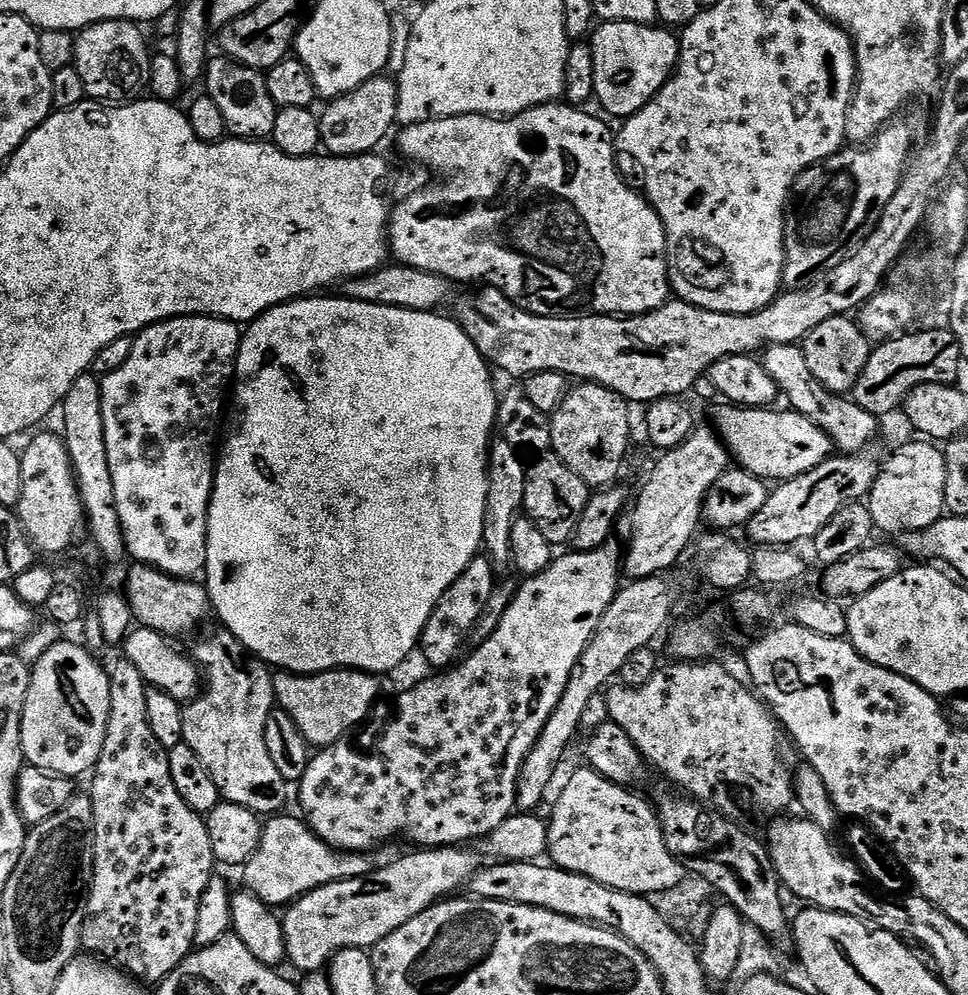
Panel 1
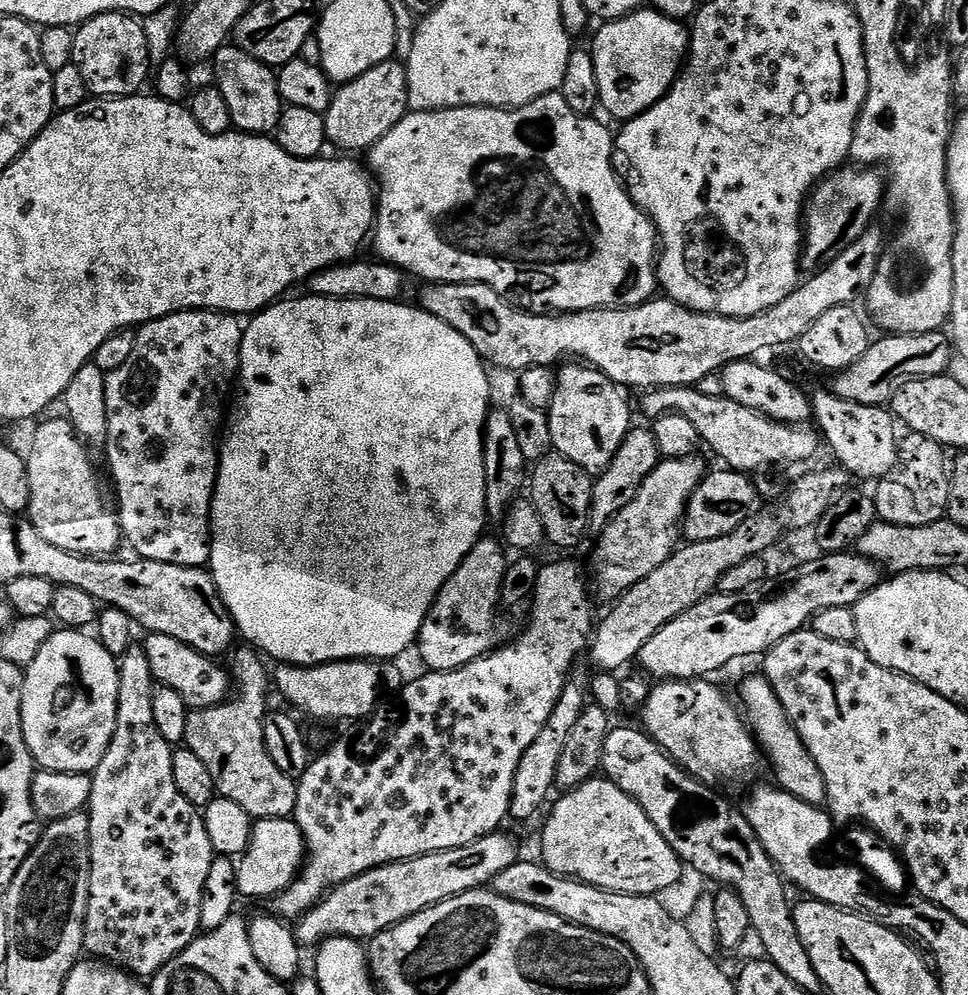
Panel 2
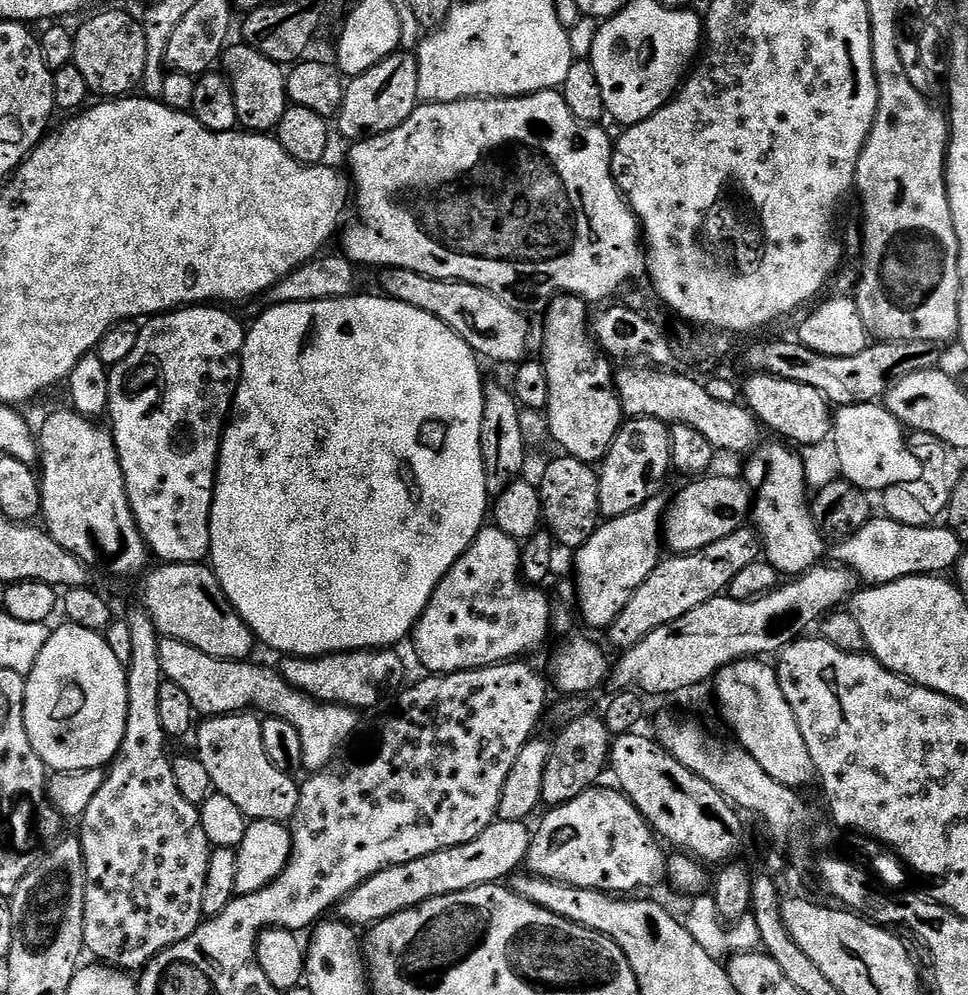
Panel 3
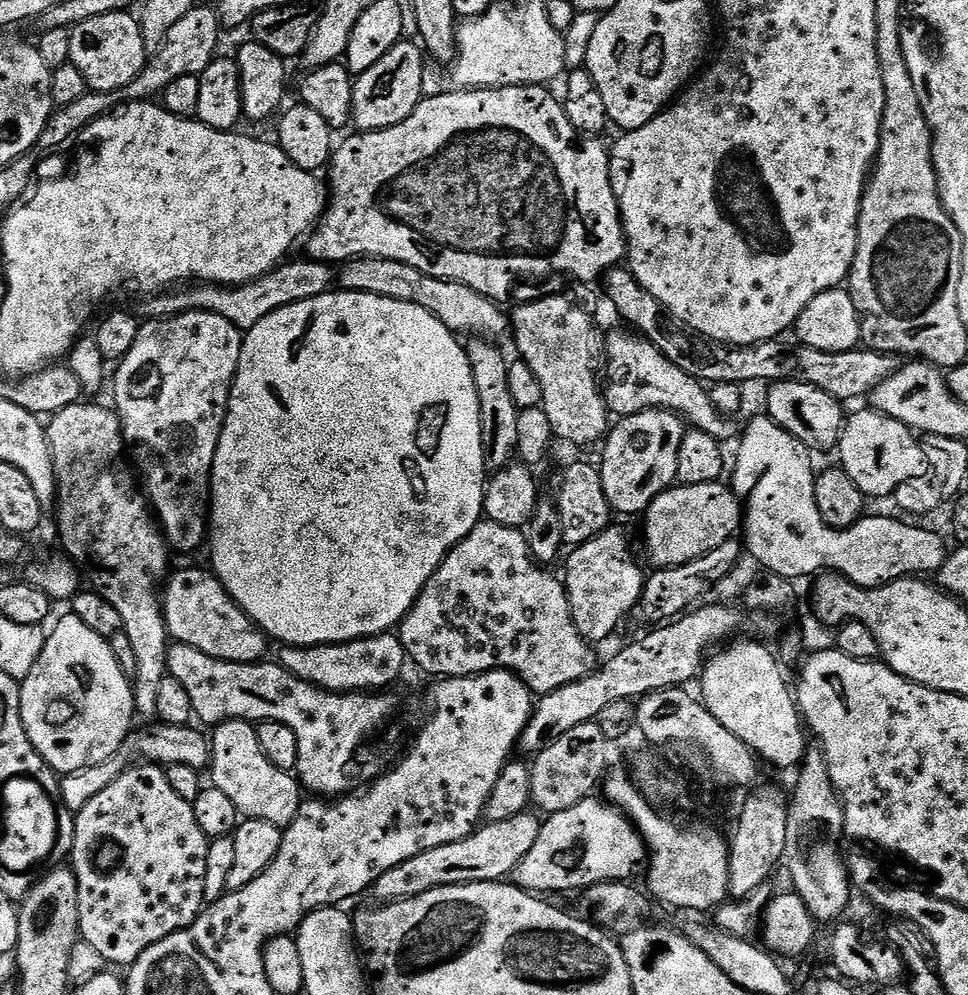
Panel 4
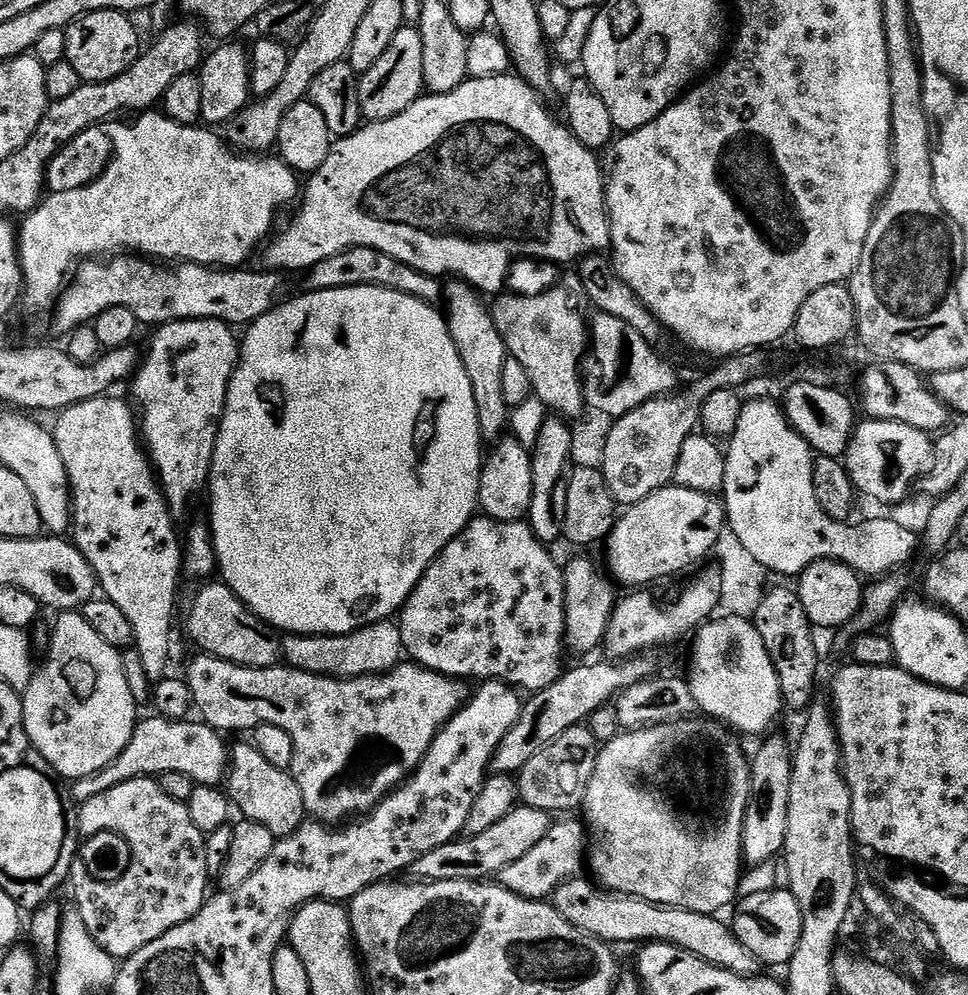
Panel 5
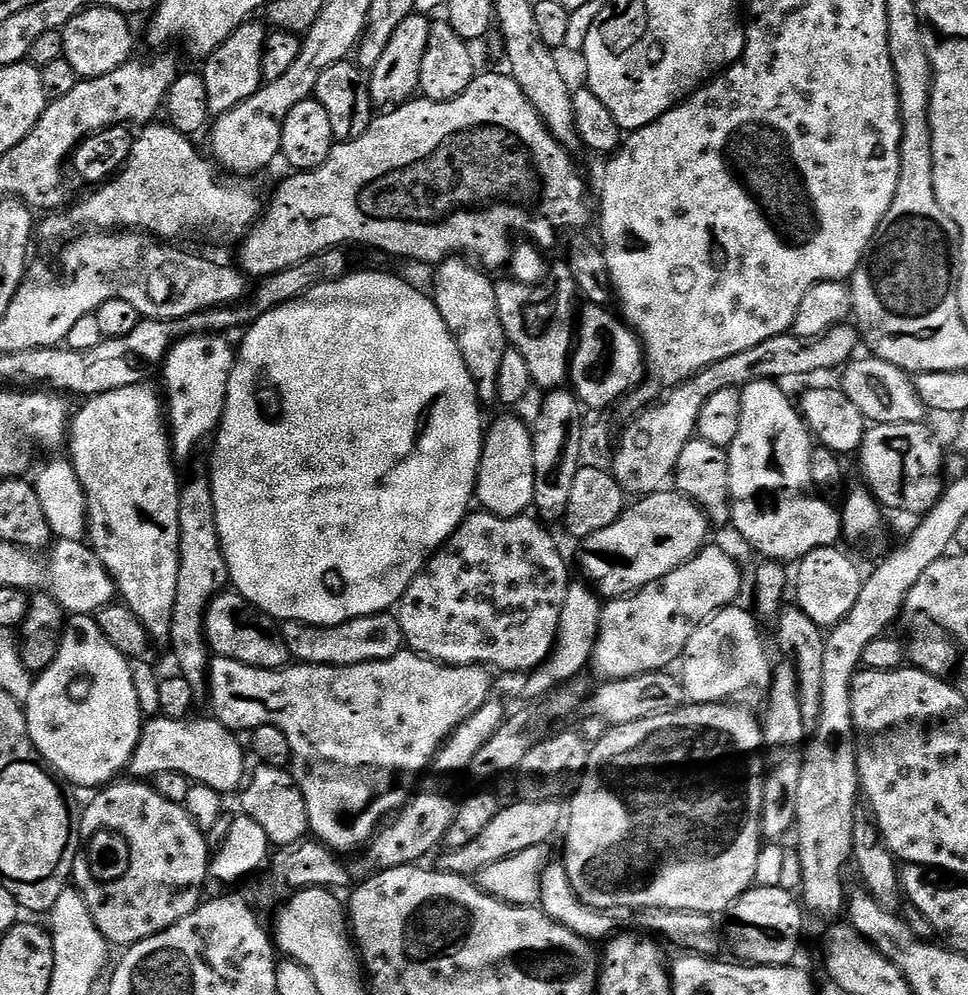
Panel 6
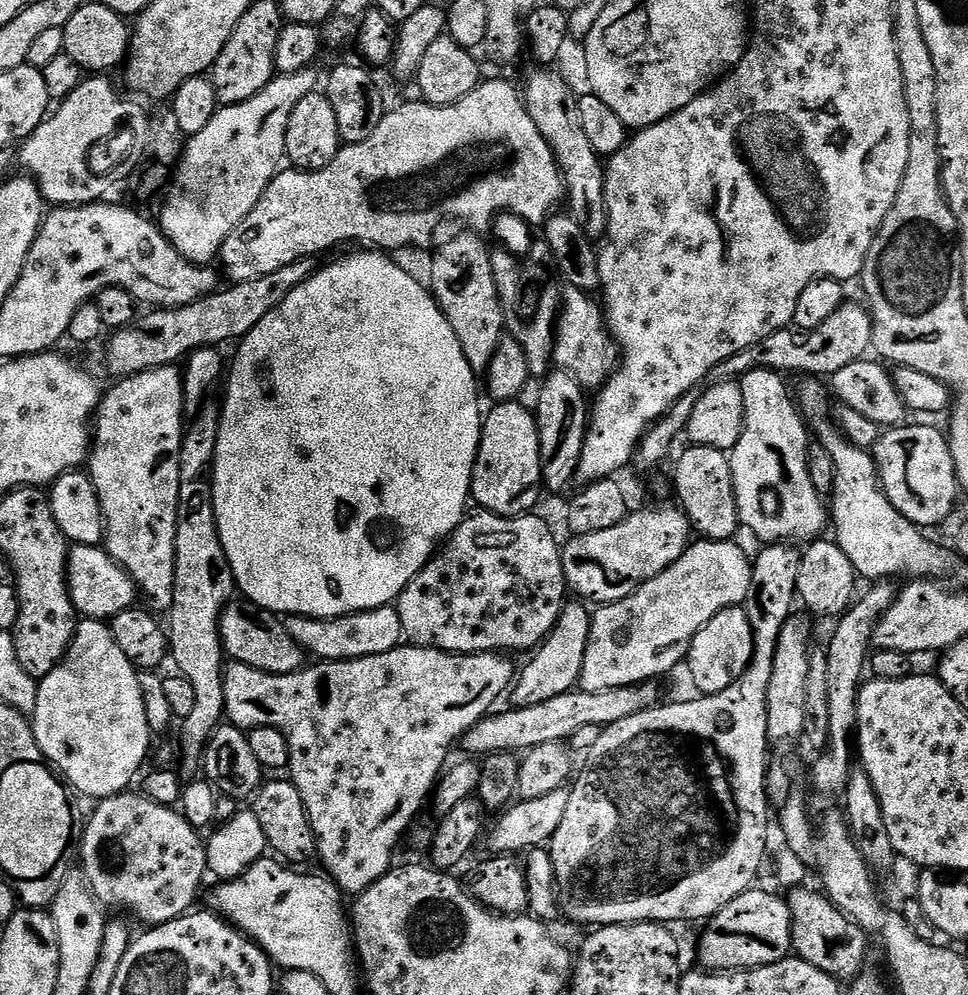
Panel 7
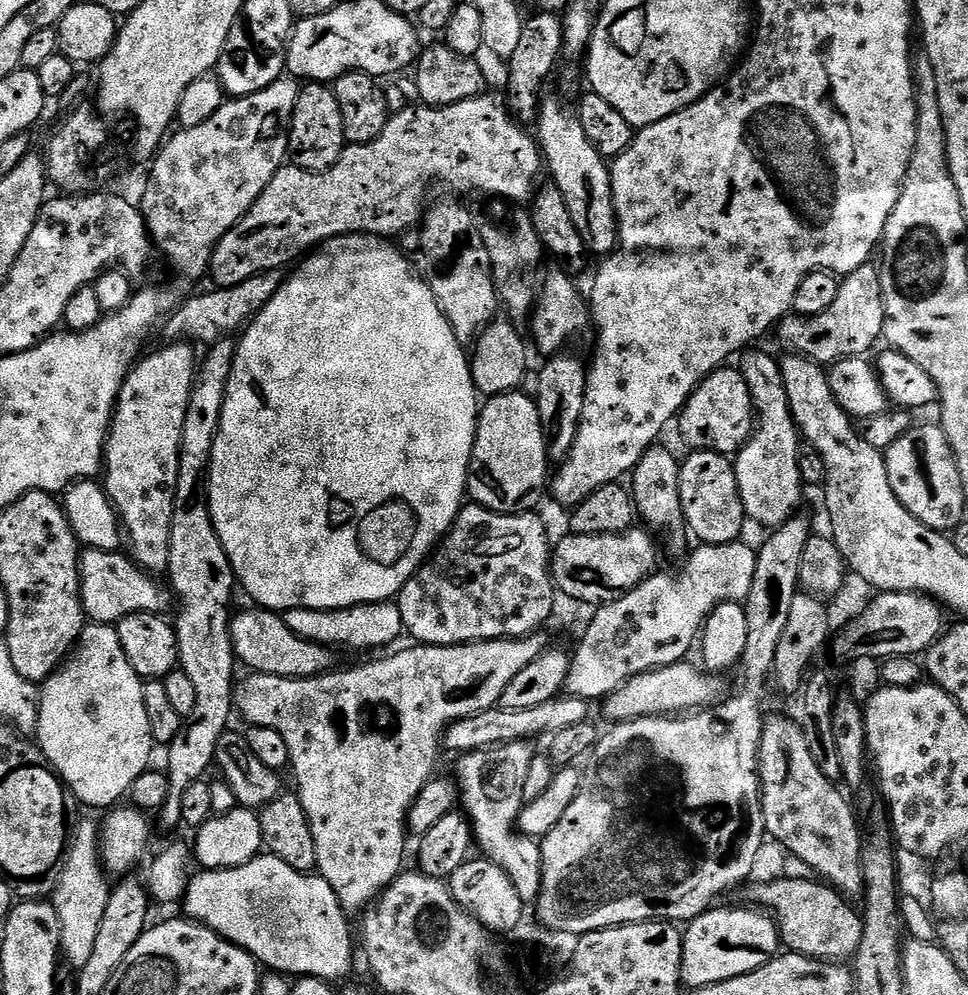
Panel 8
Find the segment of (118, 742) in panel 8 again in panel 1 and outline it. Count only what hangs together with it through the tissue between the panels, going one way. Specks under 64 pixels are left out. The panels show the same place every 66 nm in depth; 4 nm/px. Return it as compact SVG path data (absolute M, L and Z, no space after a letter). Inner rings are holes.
M68 638L61 639L60 643L55 644L46 650L46 654L42 654L42 658L38 658L36 664L31 665L32 681L30 682L30 690L26 694L26 702L24 703L24 713L22 714L22 750L24 751L25 761L31 767L40 768L44 772L52 772L56 776L67 776L69 778L77 778L83 772L91 773L95 769L96 763L100 761L102 754L102 746L106 742L106 734L108 733L108 723L110 722L110 702L112 701L110 694L111 675L99 664L97 657L84 647L83 643L76 642L71 644Z

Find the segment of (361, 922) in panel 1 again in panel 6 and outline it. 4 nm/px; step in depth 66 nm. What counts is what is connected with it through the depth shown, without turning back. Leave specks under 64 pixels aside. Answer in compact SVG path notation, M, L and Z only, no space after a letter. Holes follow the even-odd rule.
M517 799L515 803L509 808L508 805L501 807L494 822L490 822L490 826L486 826L486 830L482 830L482 834L478 834L478 838L474 838L474 842L457 850L445 851L445 856L438 864L439 871L472 878L493 862L502 862L502 858L510 858L522 850L530 850L530 846L547 845L548 839L559 828L561 831L566 820L566 808L560 800L547 800L535 804Z

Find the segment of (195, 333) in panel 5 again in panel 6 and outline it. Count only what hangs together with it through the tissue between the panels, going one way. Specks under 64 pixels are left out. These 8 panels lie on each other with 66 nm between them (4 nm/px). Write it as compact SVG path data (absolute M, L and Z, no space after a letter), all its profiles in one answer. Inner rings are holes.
M193 334L177 340L162 365L164 384L170 401L172 451L177 457L188 456L204 439L220 427L224 403L236 352L220 334Z

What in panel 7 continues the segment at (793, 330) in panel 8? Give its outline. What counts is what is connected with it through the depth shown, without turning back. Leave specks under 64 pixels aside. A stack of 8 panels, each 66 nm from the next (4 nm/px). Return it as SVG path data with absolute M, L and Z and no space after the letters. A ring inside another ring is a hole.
M844 303L838 310L834 310L830 318L826 318L826 322L822 322L822 326L805 336L788 328L779 328L752 348L726 358L726 362L714 369L715 379L736 382L756 367L769 368L781 374L804 372L800 374L810 378L831 378L838 370L842 370L842 366L850 366L850 362L861 359L867 353L864 351L872 348L872 314L863 303L860 304Z

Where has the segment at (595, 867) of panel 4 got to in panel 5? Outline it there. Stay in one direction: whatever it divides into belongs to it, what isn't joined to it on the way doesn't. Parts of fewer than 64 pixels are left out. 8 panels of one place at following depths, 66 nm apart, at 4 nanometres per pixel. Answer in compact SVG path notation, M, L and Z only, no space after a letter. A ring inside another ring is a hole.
M576 818L561 819L564 820L561 824L560 821L553 823L546 838L542 838L542 842L538 842L538 846L534 846L534 850L529 850L522 858L518 858L518 862L501 870L498 883L522 898L544 902L555 893L565 880L579 877L583 873L580 871L585 871L586 868L585 825L579 819L577 819L578 821L572 819Z

